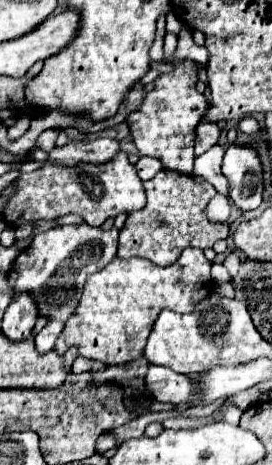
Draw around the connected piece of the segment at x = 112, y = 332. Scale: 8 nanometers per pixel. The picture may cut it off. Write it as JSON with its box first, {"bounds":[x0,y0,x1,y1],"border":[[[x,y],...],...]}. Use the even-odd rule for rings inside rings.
{"bounds":[55,249,213,365],"border":[[[185,249],[177,265],[169,267],[159,267],[143,257],[115,257],[107,267],[87,279],[75,313],[65,321],[65,329],[57,337],[55,351],[63,355],[75,345],[81,357],[97,359],[107,365],[139,359],[161,309],[191,313],[195,303],[209,295],[213,289],[211,266],[212,262],[201,249]]]}

